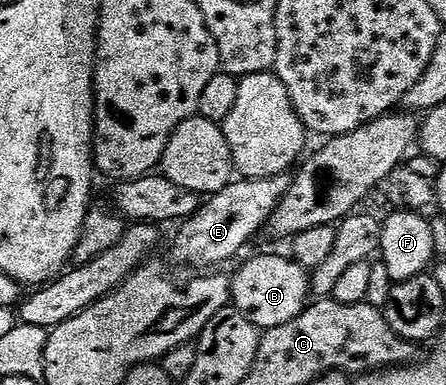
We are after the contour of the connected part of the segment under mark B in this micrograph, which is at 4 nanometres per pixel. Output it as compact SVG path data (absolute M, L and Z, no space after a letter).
M290 255L255 256L236 270L230 282L231 304L260 330L293 322L293 318L302 314L313 296L313 280L308 269L300 266Z

